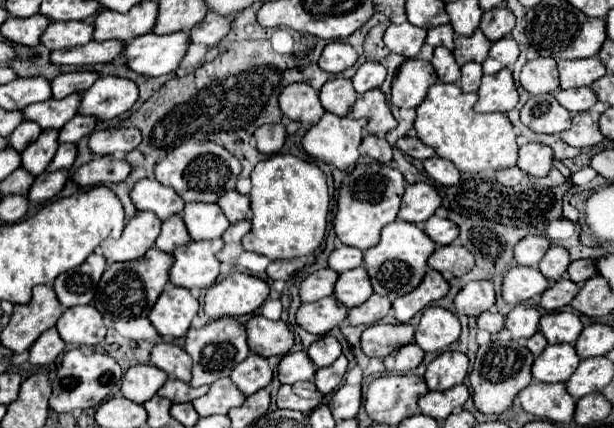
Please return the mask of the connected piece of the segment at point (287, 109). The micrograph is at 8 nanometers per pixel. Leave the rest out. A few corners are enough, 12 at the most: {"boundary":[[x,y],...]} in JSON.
{"boundary":[[290,83],[278,95],[288,119],[314,125],[324,115],[308,83]]}

